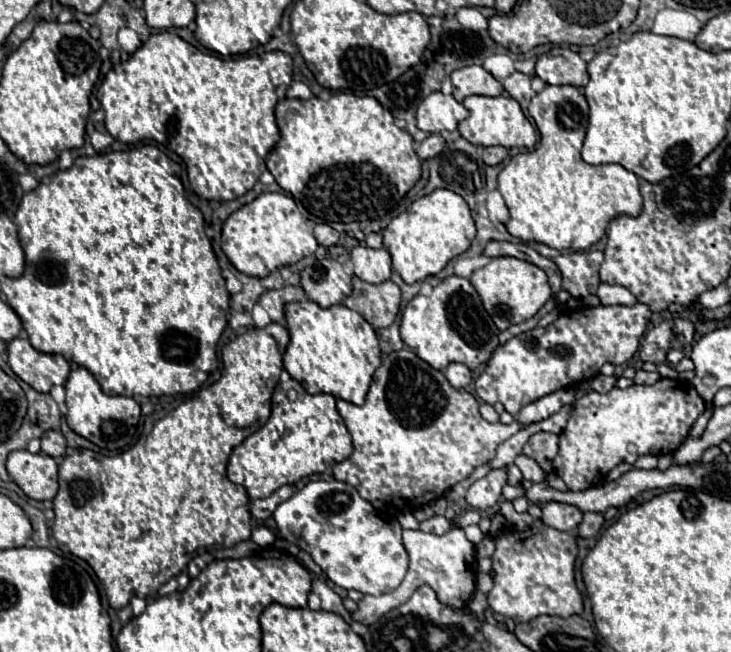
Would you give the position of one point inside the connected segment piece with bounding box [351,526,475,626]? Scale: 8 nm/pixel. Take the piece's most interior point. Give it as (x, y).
(446, 563)

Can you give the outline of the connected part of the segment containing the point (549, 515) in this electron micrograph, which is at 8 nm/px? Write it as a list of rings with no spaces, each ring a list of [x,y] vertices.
[[[547,502],[543,506],[541,520],[561,532],[575,532],[579,522],[583,520],[583,512],[577,506],[563,504],[563,502]]]

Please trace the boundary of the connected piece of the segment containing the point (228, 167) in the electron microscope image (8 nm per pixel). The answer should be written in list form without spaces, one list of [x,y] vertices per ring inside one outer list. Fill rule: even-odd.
[[[157,32],[127,60],[115,65],[97,88],[97,98],[105,112],[105,128],[115,140],[137,144],[141,140],[155,140],[177,152],[187,166],[189,184],[193,192],[205,200],[235,200],[249,192],[267,170],[265,156],[279,140],[275,124],[275,104],[279,92],[289,88],[293,78],[291,56],[279,50],[263,55],[222,58],[199,52],[193,44],[177,34]]]

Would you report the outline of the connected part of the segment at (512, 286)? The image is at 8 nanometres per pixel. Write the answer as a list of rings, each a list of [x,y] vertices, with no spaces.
[[[511,256],[493,258],[487,266],[475,270],[471,276],[471,284],[479,292],[485,310],[489,312],[489,316],[493,318],[499,330],[505,330],[513,324],[521,324],[533,318],[539,312],[539,308],[551,298],[545,272],[535,264],[529,264],[525,260],[511,258]]]

